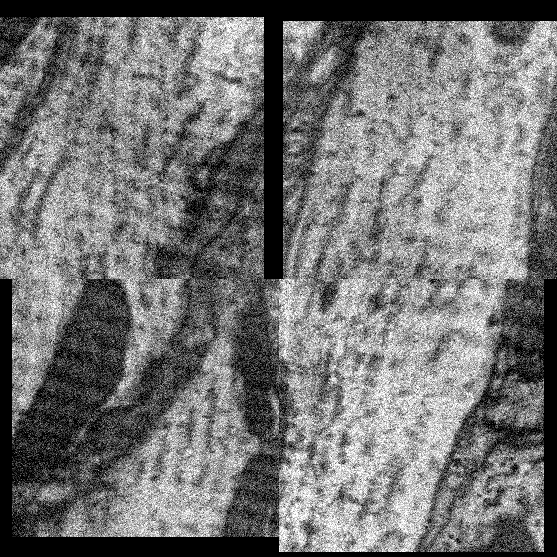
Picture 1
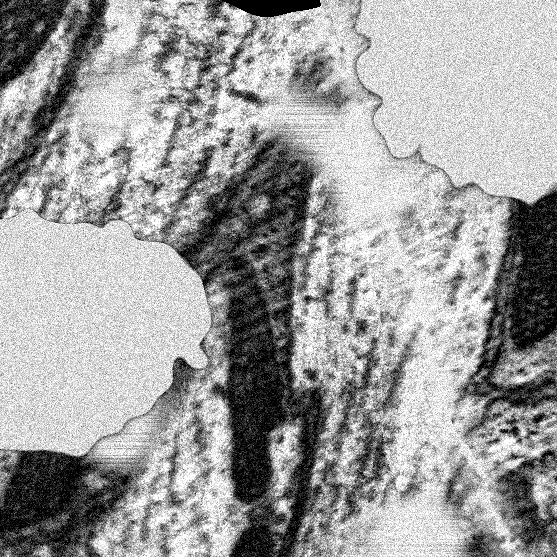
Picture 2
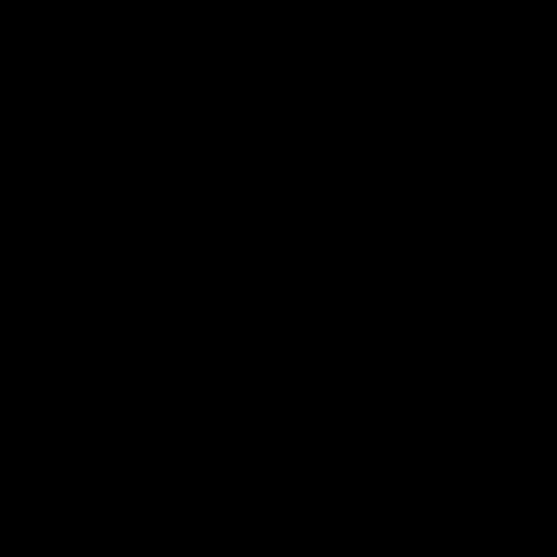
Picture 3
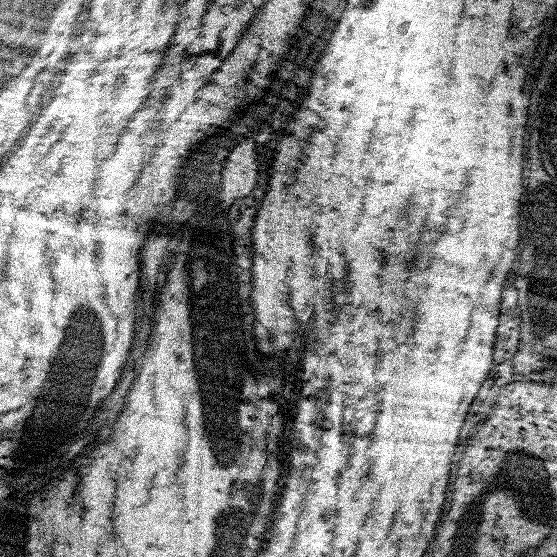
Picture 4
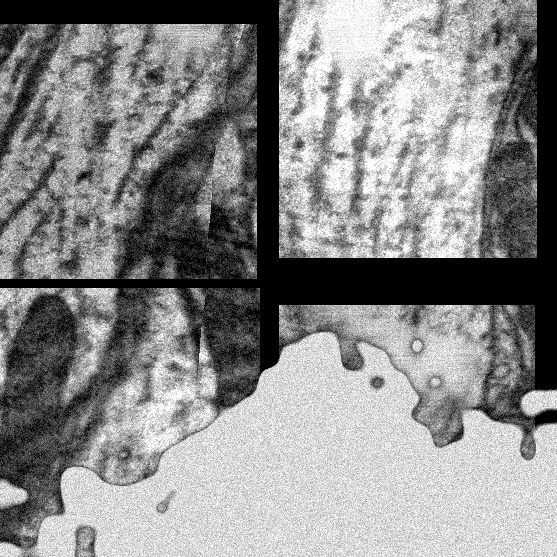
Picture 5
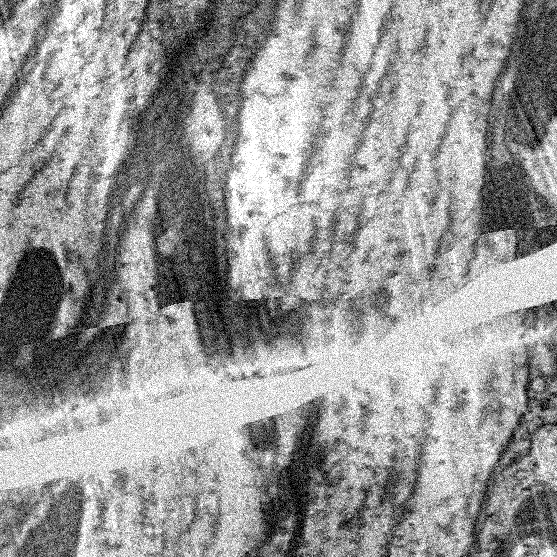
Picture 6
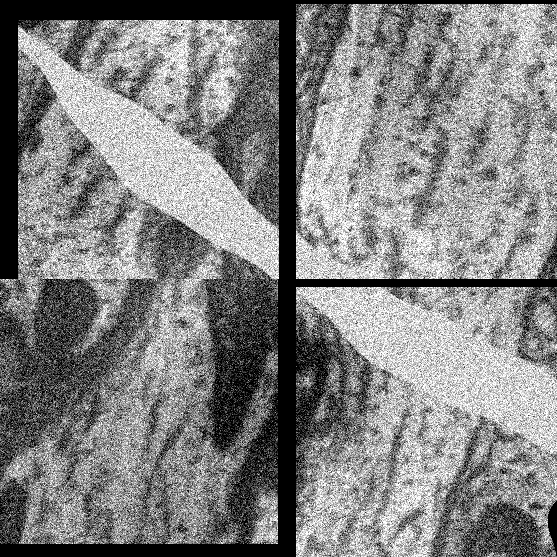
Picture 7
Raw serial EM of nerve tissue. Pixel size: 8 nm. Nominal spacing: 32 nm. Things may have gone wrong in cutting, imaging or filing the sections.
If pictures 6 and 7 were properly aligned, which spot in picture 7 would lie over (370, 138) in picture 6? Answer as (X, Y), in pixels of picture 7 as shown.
(428, 145)

